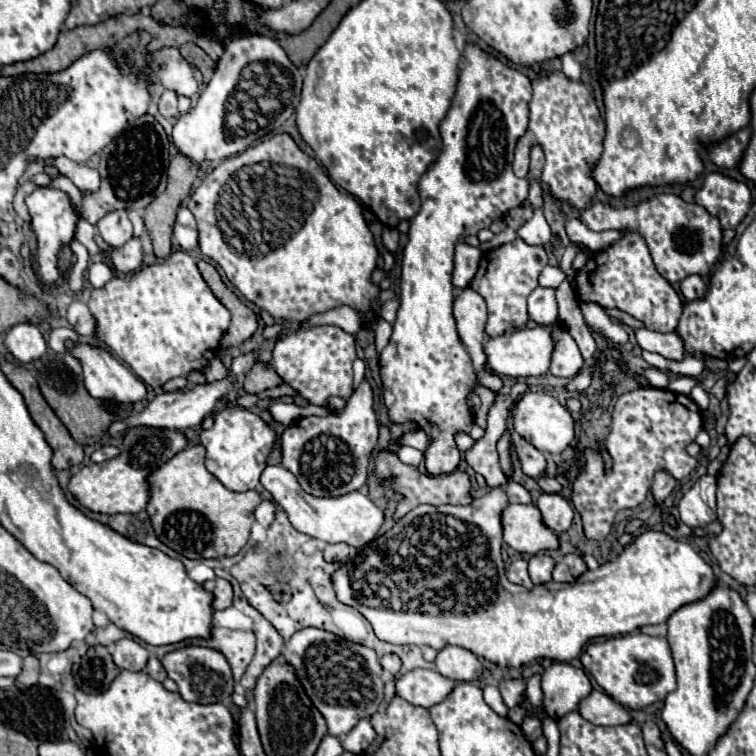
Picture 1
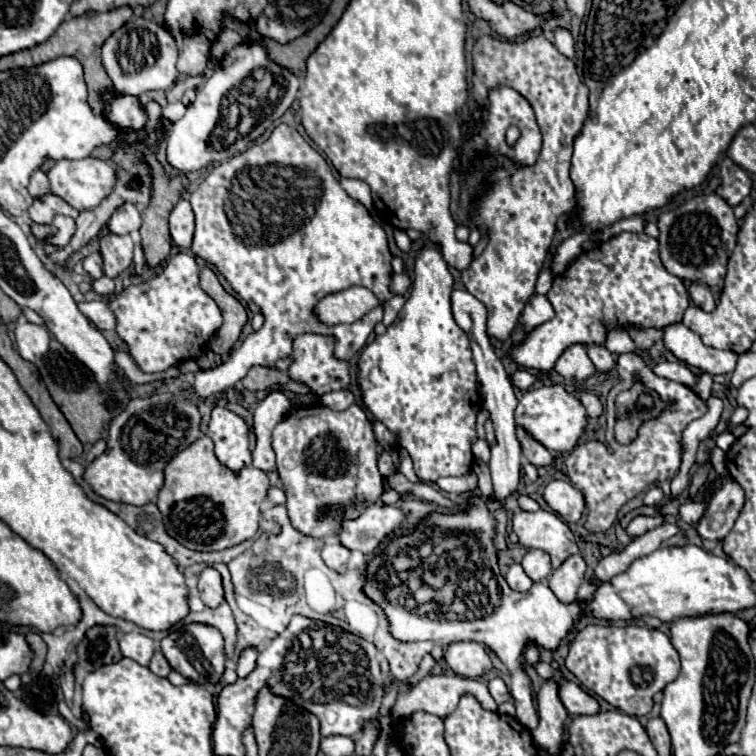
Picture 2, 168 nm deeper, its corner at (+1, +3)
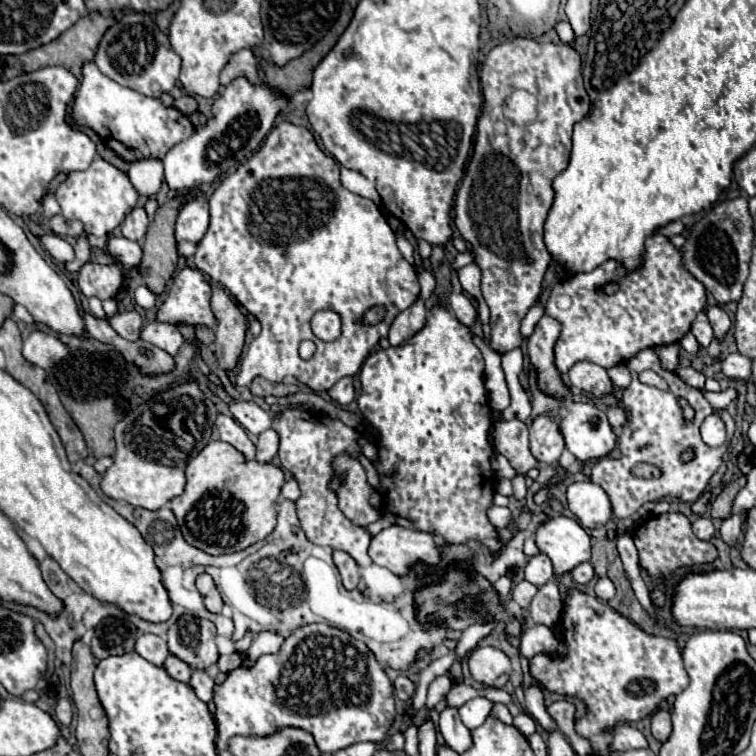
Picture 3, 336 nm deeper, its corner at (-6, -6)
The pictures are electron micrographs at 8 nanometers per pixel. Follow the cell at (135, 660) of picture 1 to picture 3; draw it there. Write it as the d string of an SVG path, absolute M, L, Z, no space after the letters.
M143 633L141 637L137 637L137 643L135 643L135 651L145 657L147 661L151 661L153 665L163 665L163 661L167 659L169 655L169 649L167 649L167 641L159 635L151 635L151 633Z

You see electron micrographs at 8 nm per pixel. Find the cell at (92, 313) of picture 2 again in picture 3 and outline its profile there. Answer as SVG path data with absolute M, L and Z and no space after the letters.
M119 311L113 319L109 319L111 327L127 341L137 341L141 333L143 319L137 311Z

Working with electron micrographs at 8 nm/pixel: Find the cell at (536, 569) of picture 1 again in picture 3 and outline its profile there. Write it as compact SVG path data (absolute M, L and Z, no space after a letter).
M543 553L535 555L529 559L527 567L525 567L525 579L529 583L533 583L535 587L545 585L549 579L553 577L553 567L551 567L551 559Z

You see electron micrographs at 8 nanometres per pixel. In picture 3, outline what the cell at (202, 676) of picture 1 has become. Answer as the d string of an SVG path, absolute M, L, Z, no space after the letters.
M181 615L177 623L169 627L169 651L187 661L193 669L207 669L219 657L215 635L217 629L211 625L211 621L193 615Z

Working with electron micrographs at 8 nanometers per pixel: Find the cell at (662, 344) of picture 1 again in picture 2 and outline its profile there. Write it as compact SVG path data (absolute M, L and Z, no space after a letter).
M670 324L664 328L664 348L672 352L680 362L700 368L708 374L728 374L736 368L736 354L728 350L716 350L702 344L700 336L684 324Z

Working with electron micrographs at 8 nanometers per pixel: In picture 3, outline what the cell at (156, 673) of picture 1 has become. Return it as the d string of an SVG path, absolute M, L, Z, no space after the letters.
M169 655L169 657L165 659L163 667L167 669L167 673L169 673L171 677L175 677L177 681L185 681L185 683L191 679L191 673L193 673L193 669L191 669L185 661L181 661L179 657L175 657L175 655Z

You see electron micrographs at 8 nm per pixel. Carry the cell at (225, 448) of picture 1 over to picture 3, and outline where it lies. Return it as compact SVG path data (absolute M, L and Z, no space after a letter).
M219 415L215 425L217 425L217 429L219 429L221 441L227 441L227 443L235 445L245 457L255 459L255 445L253 445L251 439L247 437L247 431L245 431L233 417Z

